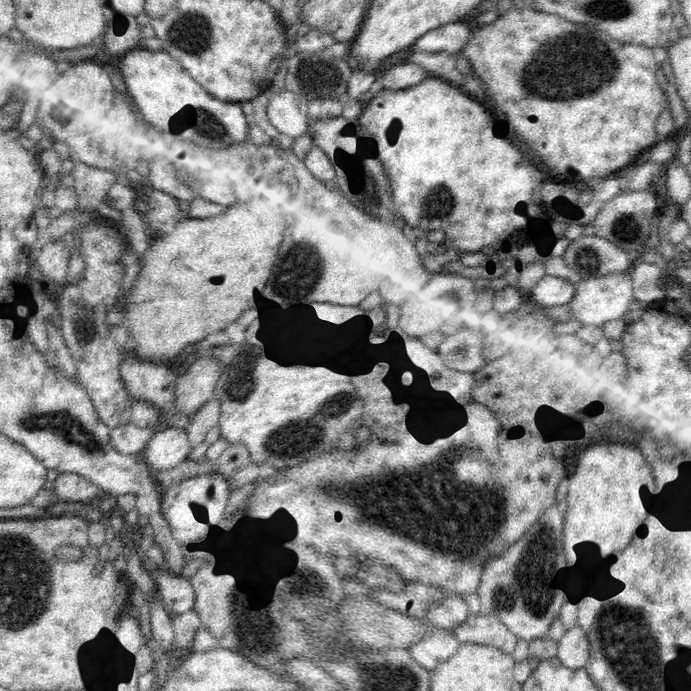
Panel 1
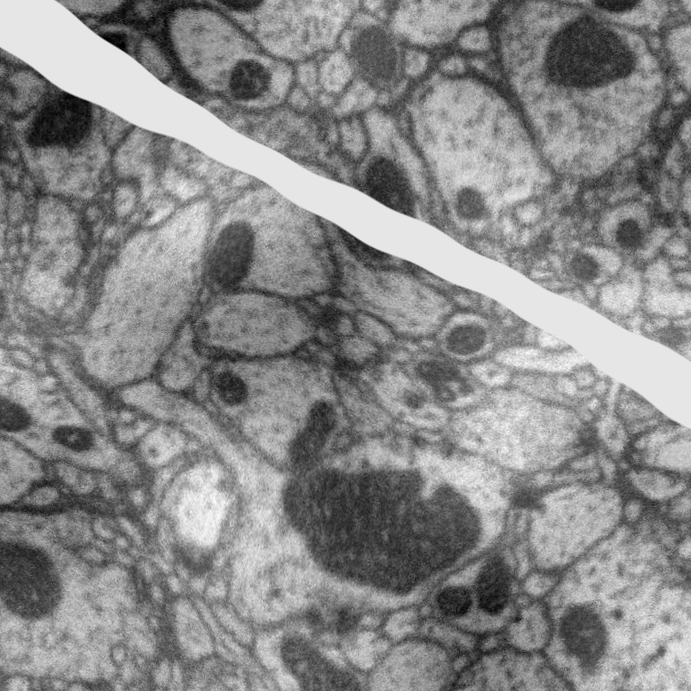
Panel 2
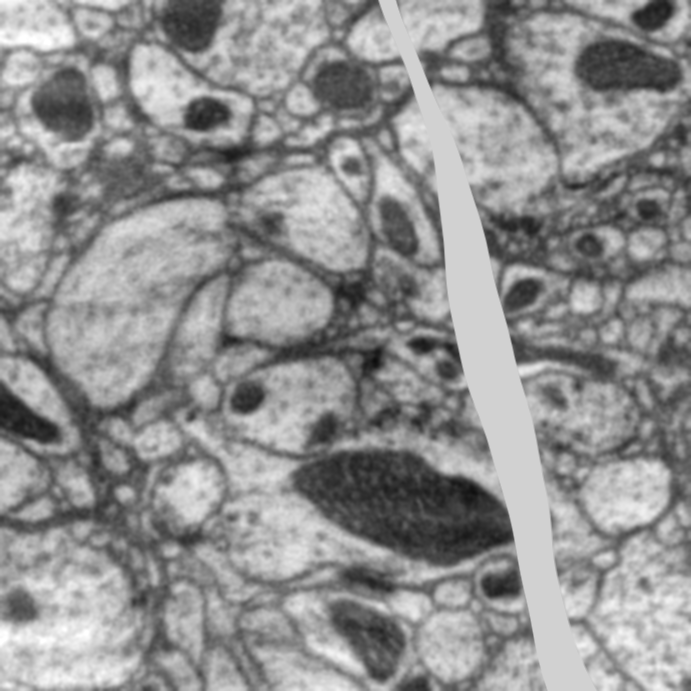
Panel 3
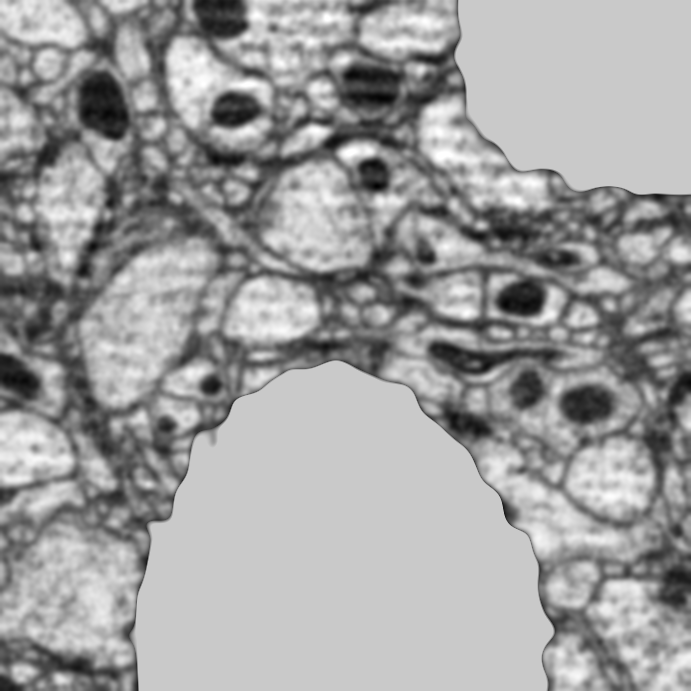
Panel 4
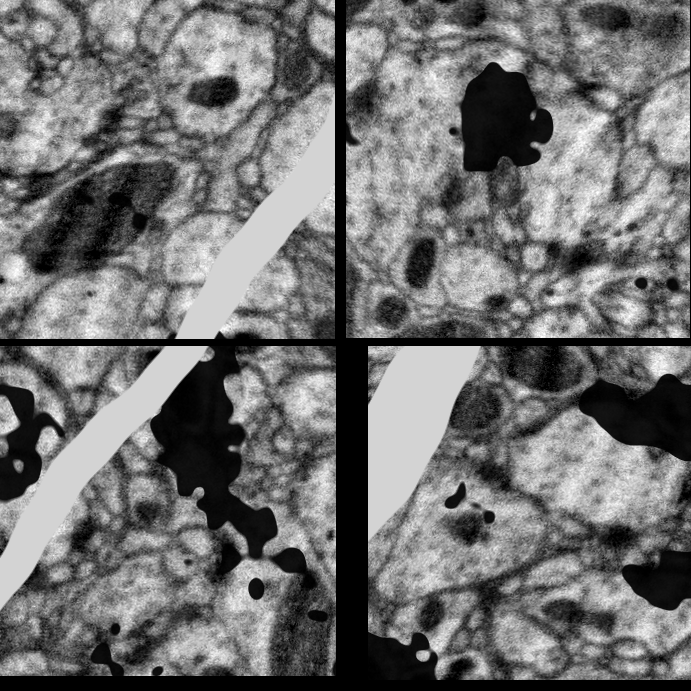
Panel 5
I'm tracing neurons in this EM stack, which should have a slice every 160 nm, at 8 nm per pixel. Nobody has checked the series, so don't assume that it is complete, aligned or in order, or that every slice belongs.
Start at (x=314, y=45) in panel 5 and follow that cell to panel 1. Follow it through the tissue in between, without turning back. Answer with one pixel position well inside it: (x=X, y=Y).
(x=289, y=111)

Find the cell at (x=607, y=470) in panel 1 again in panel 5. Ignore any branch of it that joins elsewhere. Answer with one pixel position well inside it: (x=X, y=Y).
(x=684, y=112)

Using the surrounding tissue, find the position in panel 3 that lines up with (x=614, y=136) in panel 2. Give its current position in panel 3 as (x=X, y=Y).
(x=633, y=140)

